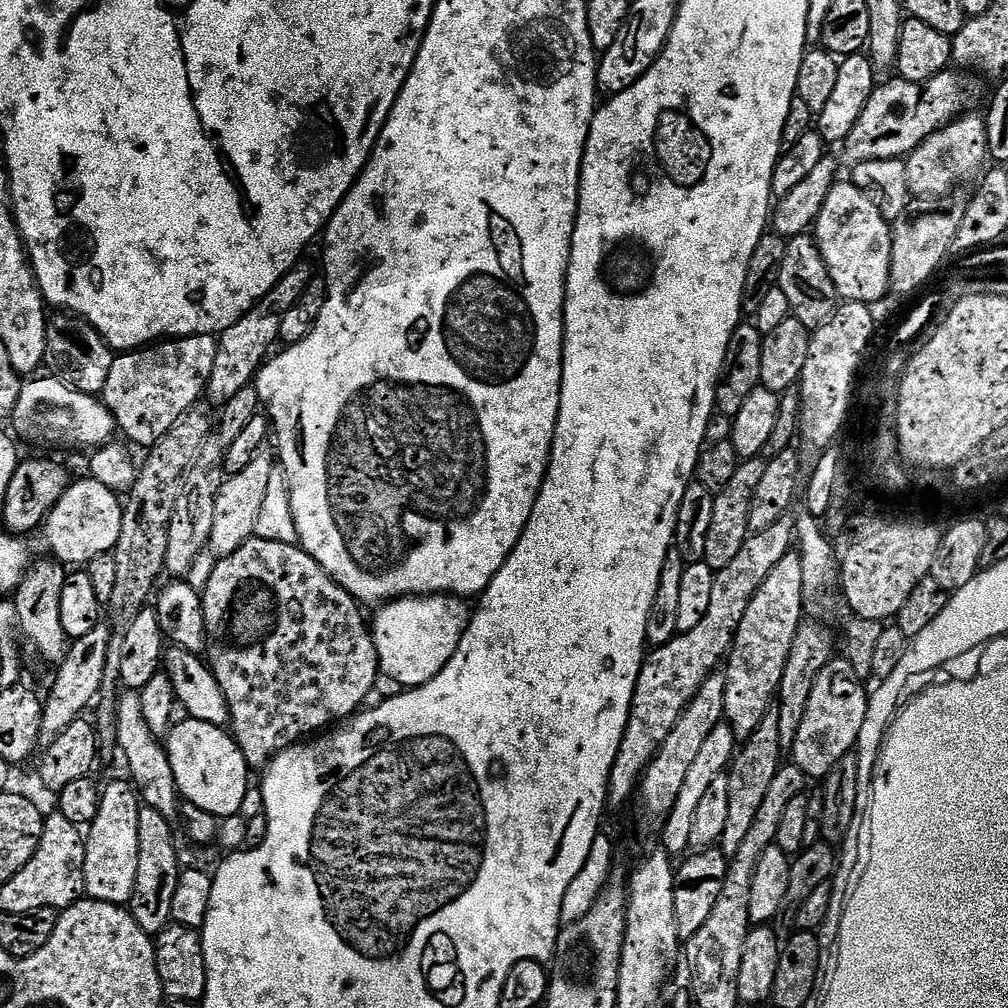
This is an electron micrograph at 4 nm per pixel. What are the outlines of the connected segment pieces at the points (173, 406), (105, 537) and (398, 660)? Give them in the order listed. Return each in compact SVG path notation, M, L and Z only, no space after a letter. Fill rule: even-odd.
M216 336L165 338L119 353L113 359L102 401L113 416L115 427L124 431L133 445L161 443L172 431L174 422L199 405L196 403L207 393L210 374L214 371L216 341Z
M85 478L69 483L62 498L52 507L52 513L42 525L44 544L51 555L65 566L88 566L103 552L111 553L124 529L124 509L121 497L102 482Z
M437 594L434 596L401 596L398 600L387 601L379 609L380 613L370 624L372 641L378 650L380 671L389 676L401 689L417 688L430 678L434 678L454 658L454 650L458 650L458 642L462 642L462 634L466 630L470 619L470 604L467 599L451 594Z

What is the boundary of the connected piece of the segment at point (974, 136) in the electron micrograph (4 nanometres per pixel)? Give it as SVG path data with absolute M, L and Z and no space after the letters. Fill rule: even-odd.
M961 114L942 130L930 134L906 157L908 191L916 198L935 198L955 193L959 184L975 181L989 159L985 117Z

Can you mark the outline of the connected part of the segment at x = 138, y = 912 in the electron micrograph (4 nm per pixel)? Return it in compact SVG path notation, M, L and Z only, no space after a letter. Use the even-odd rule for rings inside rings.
M141 807L138 814L138 878L134 878L130 911L134 922L138 922L144 933L153 938L173 923L174 890L178 886L178 878L182 871L180 856L176 853L175 842L172 841L172 827L173 821L158 814L158 810Z

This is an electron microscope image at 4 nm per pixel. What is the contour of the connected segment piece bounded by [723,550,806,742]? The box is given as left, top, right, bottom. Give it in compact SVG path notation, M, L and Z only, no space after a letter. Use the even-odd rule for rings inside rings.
M789 550L782 562L770 570L766 582L758 586L758 594L754 594L750 606L746 606L746 618L742 618L736 640L726 657L724 720L737 741L750 739L766 716L767 708L777 699L782 670L786 670L786 658L790 658L790 646L794 646L794 634L798 634L798 626L805 616L800 553Z

